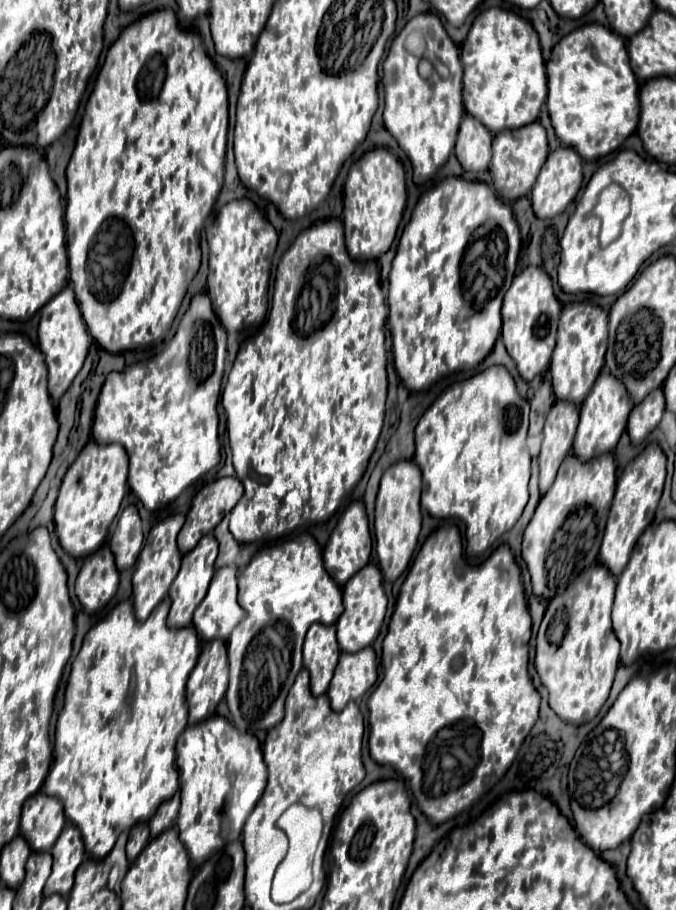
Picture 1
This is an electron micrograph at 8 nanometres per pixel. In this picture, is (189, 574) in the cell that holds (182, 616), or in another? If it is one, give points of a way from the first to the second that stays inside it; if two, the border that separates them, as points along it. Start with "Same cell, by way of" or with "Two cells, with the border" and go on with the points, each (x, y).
Same cell, by way of (180, 615)

